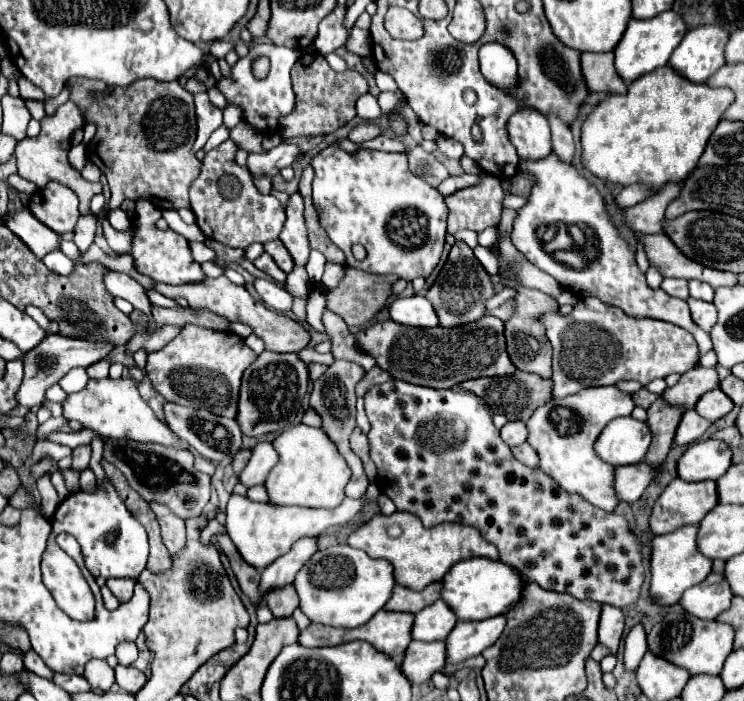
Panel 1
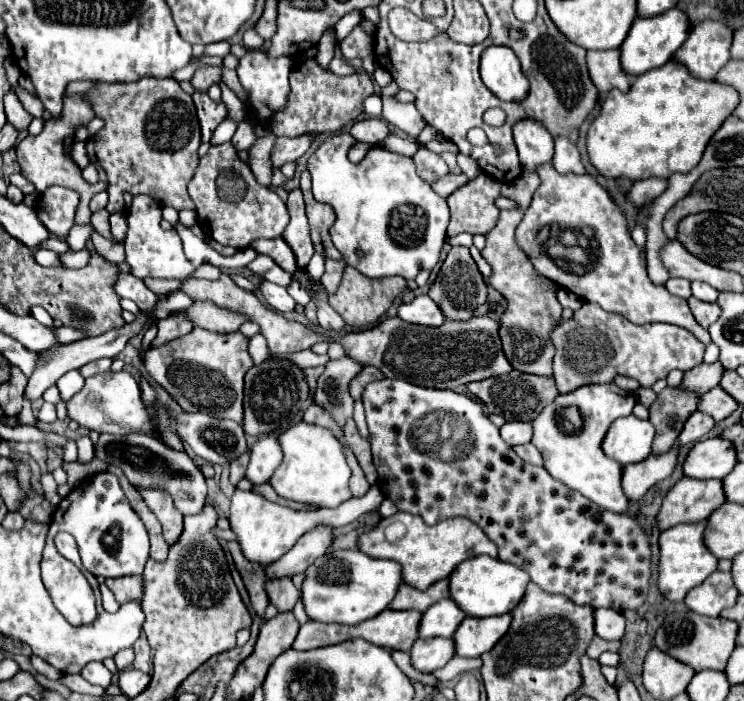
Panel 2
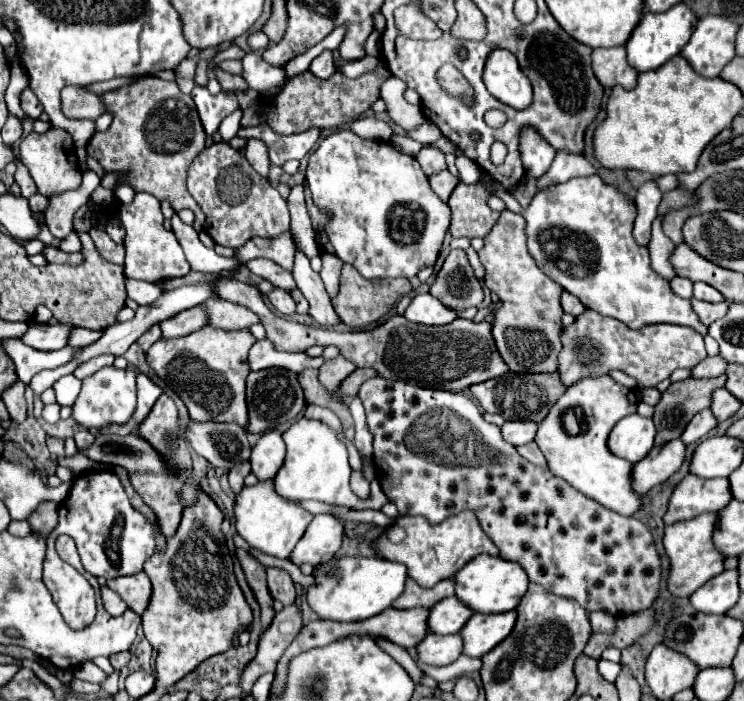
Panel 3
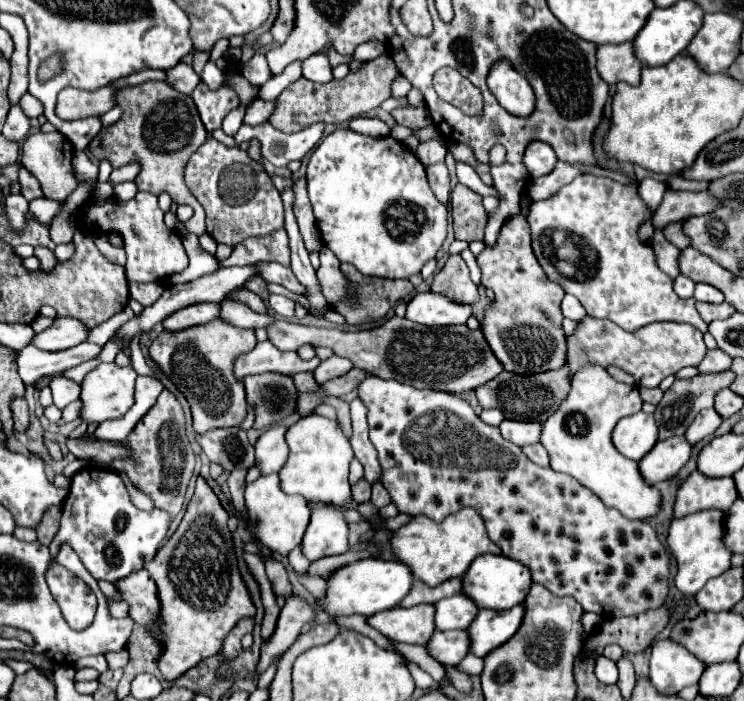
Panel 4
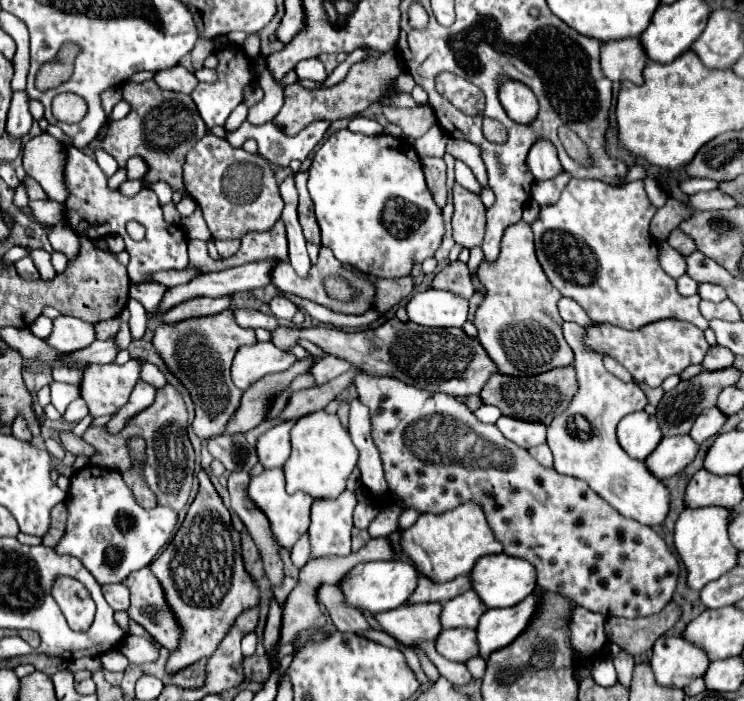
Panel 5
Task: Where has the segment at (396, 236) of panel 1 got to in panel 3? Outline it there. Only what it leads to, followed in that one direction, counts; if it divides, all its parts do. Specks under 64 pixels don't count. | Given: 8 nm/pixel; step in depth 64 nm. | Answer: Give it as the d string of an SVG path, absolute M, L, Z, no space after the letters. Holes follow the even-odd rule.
M336 130L310 154L306 180L316 208L328 212L324 232L336 256L352 264L364 278L412 278L422 268L434 266L450 226L450 208L432 192L416 158L398 152L390 142L364 140L352 130Z

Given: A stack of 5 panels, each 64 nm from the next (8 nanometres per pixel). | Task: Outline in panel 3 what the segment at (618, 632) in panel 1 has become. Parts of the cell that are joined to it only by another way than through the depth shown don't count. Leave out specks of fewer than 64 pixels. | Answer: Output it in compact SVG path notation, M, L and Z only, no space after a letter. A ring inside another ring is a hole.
M592 612L590 624L594 632L612 632L616 628L616 618L610 616L608 612Z

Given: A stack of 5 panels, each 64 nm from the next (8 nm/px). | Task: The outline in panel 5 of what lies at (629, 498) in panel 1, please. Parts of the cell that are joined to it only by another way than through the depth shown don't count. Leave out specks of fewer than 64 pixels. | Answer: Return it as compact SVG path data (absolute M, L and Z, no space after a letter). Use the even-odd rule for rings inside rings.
M670 436L658 444L658 448L646 458L646 464L656 476L660 476L660 480L664 480L682 472L682 468L694 460L696 452L698 444L690 436Z

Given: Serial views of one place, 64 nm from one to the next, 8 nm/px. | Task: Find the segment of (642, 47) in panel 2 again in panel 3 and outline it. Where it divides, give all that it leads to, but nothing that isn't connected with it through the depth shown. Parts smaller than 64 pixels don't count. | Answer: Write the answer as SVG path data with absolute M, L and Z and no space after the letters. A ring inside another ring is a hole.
M684 2L672 6L668 12L648 12L648 14L644 14L644 18L640 20L638 28L632 32L632 36L630 36L628 44L626 44L628 62L638 72L654 70L654 68L666 64L670 58L680 54L682 48L688 44L694 28L696 28L696 22L698 22L696 14Z

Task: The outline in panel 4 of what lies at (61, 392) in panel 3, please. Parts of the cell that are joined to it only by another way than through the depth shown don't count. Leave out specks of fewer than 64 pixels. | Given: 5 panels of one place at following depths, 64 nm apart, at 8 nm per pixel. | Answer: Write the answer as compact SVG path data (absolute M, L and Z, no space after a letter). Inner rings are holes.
M58 376L52 380L52 398L60 410L64 410L70 402L78 400L78 396L80 396L80 384Z

